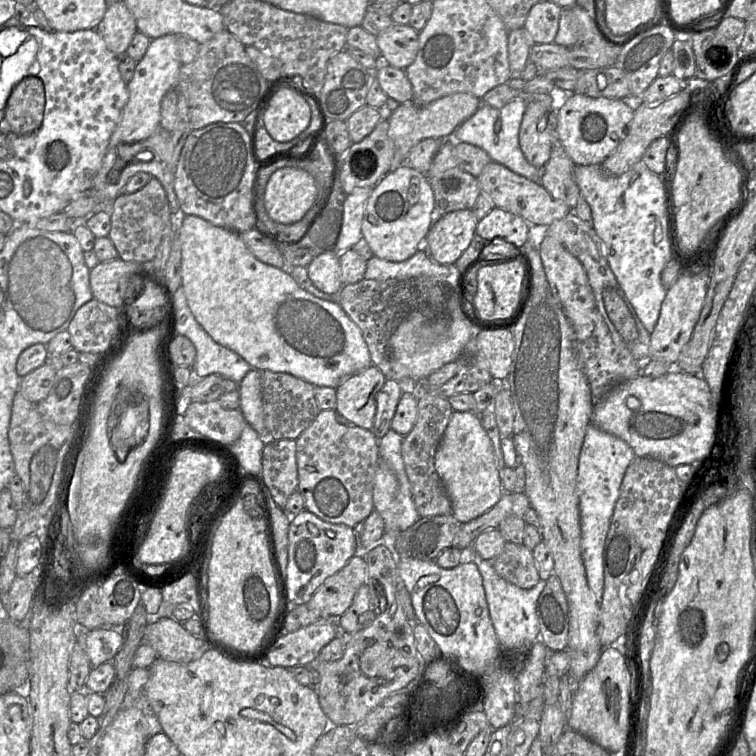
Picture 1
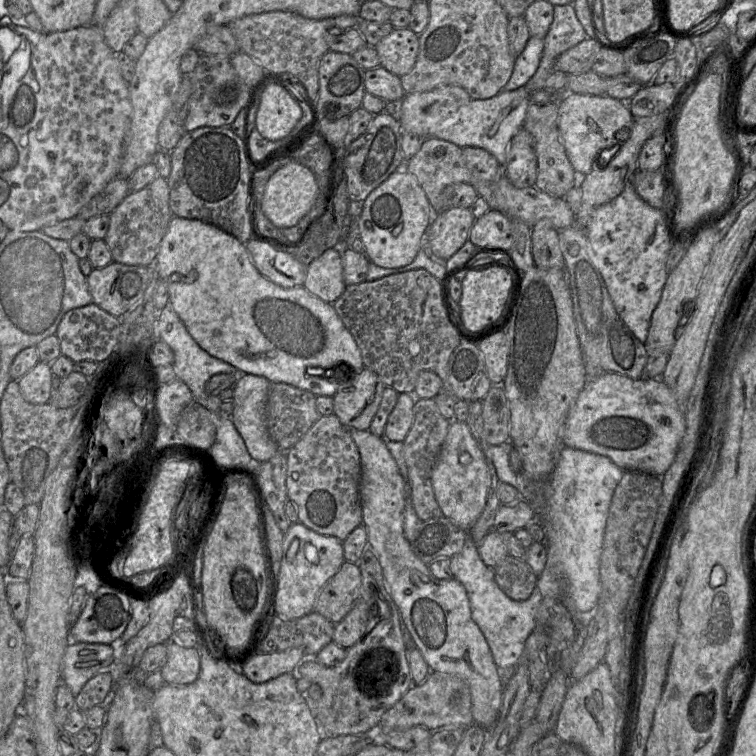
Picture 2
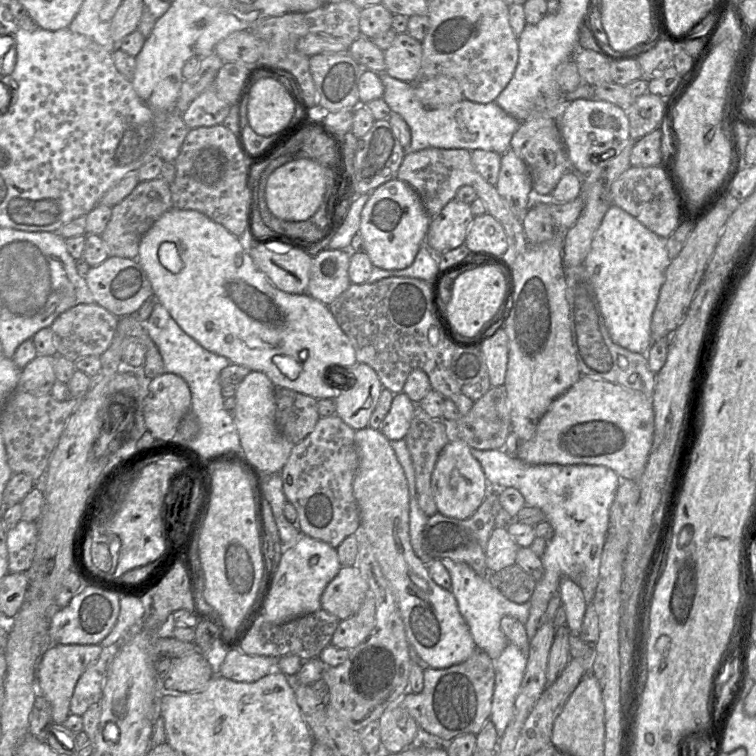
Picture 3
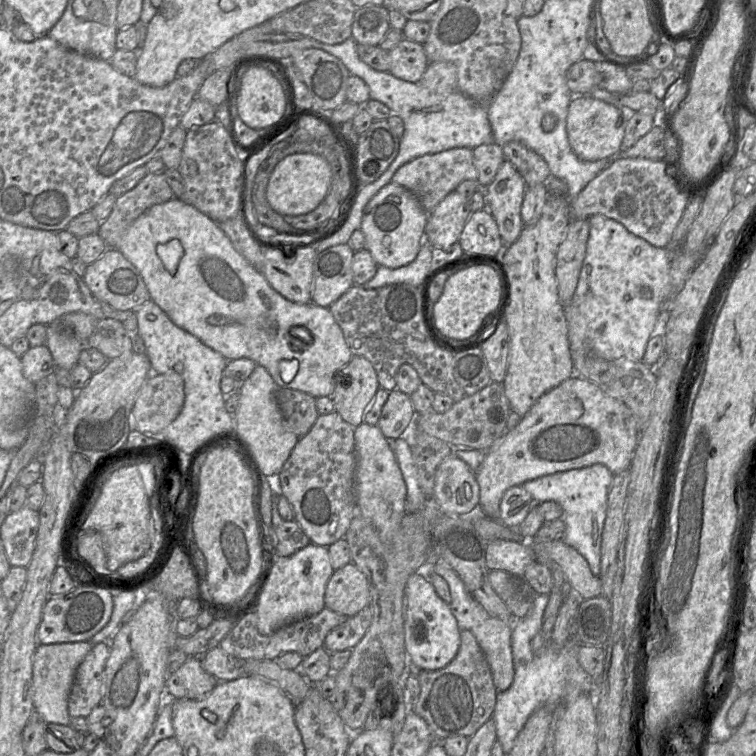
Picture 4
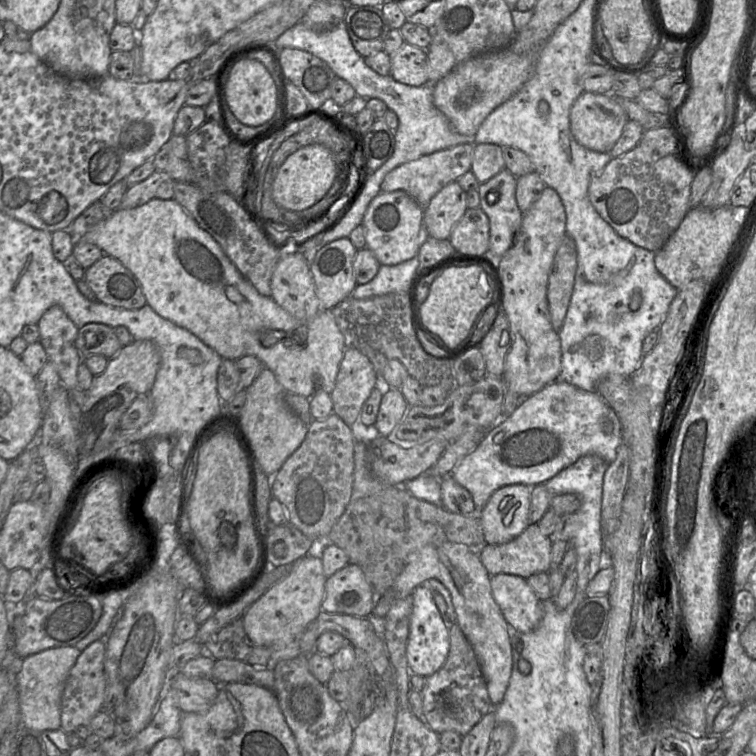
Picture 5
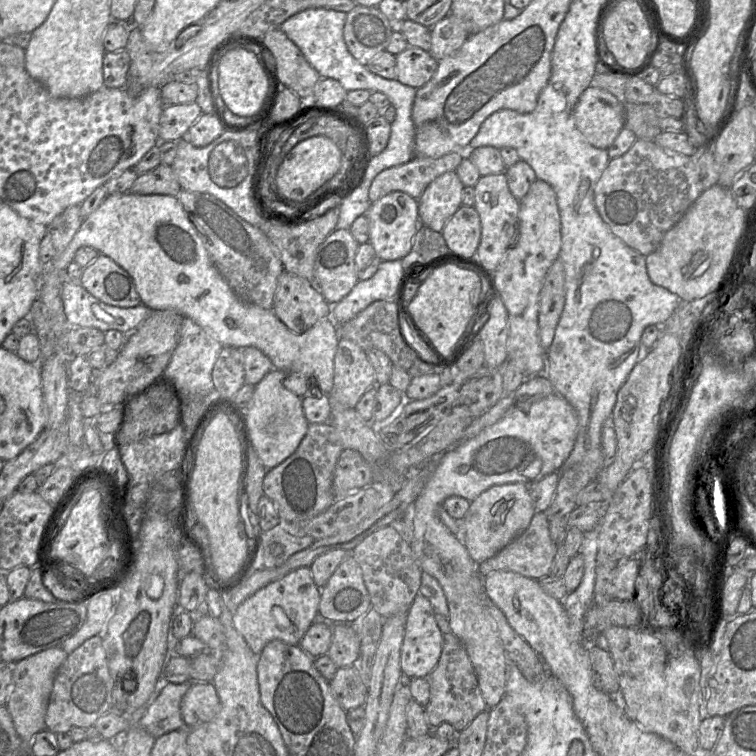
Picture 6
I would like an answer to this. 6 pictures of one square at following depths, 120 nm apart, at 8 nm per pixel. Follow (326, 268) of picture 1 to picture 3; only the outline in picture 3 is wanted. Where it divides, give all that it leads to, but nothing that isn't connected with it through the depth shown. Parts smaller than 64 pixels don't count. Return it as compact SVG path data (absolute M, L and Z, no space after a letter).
M328 249L320 251L316 256L313 256L310 268L310 279L306 293L327 306L334 302L334 300L345 292L351 285L348 275L351 253L359 252L352 252L350 249Z

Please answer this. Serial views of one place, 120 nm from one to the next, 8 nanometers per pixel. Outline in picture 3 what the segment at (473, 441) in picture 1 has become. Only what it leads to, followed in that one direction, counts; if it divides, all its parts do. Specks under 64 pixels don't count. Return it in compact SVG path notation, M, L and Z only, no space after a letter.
M451 439L439 454L431 477L437 512L450 518L467 519L479 508L490 488L480 463L471 454L470 446L460 439Z

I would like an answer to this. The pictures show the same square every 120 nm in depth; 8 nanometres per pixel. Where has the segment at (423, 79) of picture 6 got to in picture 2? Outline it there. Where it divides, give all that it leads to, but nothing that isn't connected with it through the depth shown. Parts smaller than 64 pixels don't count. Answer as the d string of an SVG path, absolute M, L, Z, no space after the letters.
M393 28L374 48L380 65L399 77L407 74L414 66L419 50L419 35L410 28Z

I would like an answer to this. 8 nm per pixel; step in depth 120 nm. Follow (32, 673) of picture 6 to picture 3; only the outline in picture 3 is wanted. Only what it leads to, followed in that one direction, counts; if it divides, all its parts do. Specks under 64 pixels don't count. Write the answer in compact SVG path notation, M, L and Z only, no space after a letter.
M52 644L43 653L36 671L37 690L49 703L54 723L62 724L67 719L77 681L86 668L99 658L102 651L100 644Z

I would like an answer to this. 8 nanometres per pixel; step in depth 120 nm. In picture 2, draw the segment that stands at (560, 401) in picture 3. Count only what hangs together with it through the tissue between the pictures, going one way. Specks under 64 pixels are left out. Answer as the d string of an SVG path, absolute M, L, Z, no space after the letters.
M606 372L595 381L588 381L579 394L562 427L561 441L565 447L608 457L623 470L663 476L676 457L685 430L682 409L661 378L631 379L618 373Z

